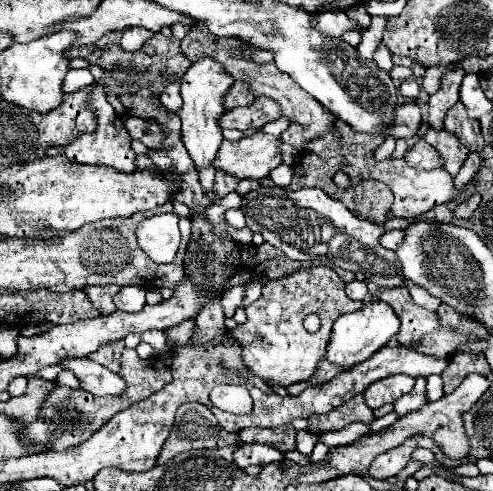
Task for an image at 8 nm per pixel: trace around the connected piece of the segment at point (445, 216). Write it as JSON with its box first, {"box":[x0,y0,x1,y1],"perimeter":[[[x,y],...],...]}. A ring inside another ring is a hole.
{"box":[414,203,452,223],"perimeter":[[[448,203],[426,211],[424,215],[420,215],[420,217],[414,219],[414,221],[422,221],[422,219],[428,219],[428,221],[434,221],[434,219],[436,219],[436,221],[442,221],[442,223],[452,223],[452,215],[450,215],[450,209],[448,209]]]}

